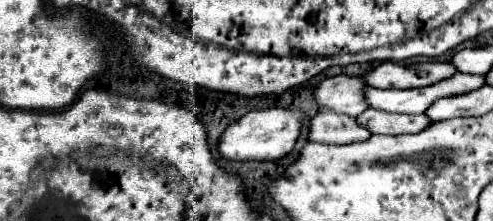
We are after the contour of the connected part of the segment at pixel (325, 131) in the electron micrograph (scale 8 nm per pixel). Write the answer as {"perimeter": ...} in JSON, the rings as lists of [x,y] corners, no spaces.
{"perimeter":[[[323,111],[317,113],[309,121],[309,141],[319,141],[319,143],[355,143],[355,141],[365,141],[369,139],[371,133],[365,127],[359,127],[359,123],[349,117],[349,115],[337,115],[333,111]]]}

